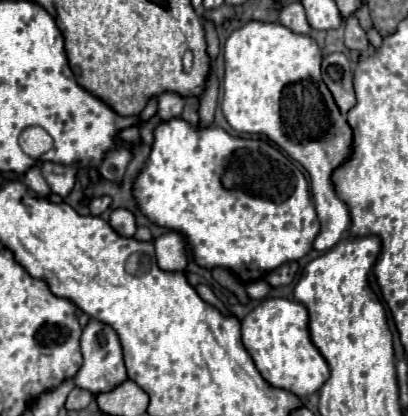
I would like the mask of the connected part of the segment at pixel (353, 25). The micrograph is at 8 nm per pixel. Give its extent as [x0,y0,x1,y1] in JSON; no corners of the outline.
[344,17,368,53]

